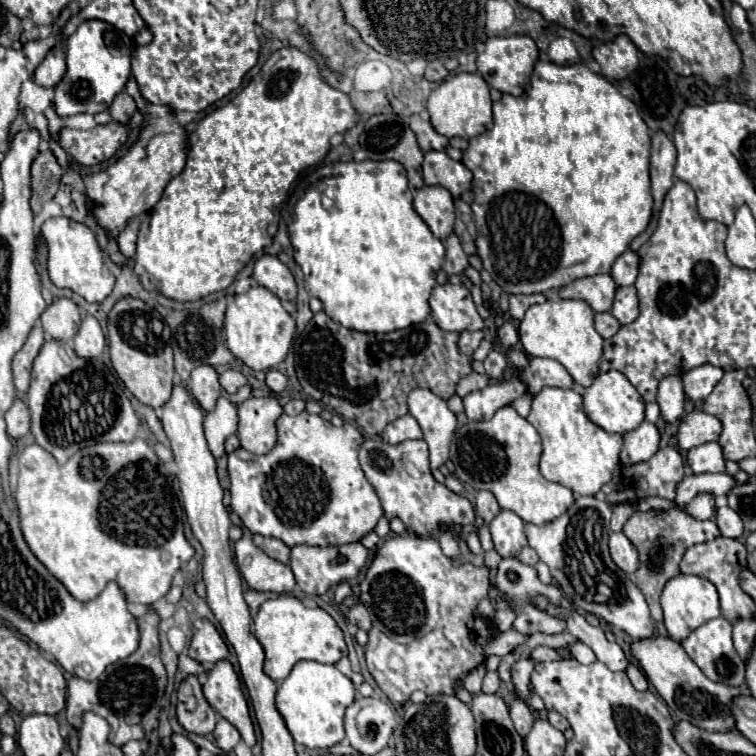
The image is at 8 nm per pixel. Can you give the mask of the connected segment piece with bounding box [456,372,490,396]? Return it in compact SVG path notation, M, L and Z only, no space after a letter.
M472 372L470 376L466 376L466 378L460 380L460 384L458 384L458 388L456 388L456 394L458 394L458 396L466 396L468 392L474 392L474 390L484 388L488 382L490 382L490 378L488 378L486 374L480 376L478 372Z

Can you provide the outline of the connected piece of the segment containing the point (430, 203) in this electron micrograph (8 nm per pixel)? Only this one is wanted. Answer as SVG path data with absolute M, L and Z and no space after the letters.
M424 186L416 192L414 210L428 224L432 234L444 242L454 228L454 200L446 188Z

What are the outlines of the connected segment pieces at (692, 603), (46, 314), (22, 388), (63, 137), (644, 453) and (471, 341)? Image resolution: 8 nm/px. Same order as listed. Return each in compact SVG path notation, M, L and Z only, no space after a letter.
M680 574L672 580L668 580L662 594L660 594L660 604L664 610L664 624L666 624L668 636L676 642L682 642L692 632L692 630L682 630L680 622L686 622L688 628L698 628L704 622L720 616L720 602L718 602L716 586L708 580L704 580L700 576L692 576L692 574L688 574L688 576Z
M56 298L42 312L42 326L48 336L54 340L70 342L80 328L80 310L70 298Z
M34 326L24 342L24 346L16 352L12 360L12 372L14 372L14 384L20 394L28 392L30 386L30 372L32 372L32 362L38 356L40 348L44 344L44 332L40 326Z
M106 126L92 130L64 128L60 132L60 144L68 156L84 166L98 164L98 160L110 160L118 150L118 132L106 132Z
M644 420L636 430L624 434L624 448L620 454L620 462L624 466L646 462L658 452L658 444L660 444L658 428Z
M478 330L478 332L462 332L460 334L460 340L458 340L460 352L464 352L466 356L472 356L472 352L480 346L482 338L484 338L484 332L482 330Z

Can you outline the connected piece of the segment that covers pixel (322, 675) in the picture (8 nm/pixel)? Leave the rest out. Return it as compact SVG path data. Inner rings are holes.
M302 660L278 686L276 710L296 744L326 750L344 738L344 710L354 702L354 684L336 666Z

